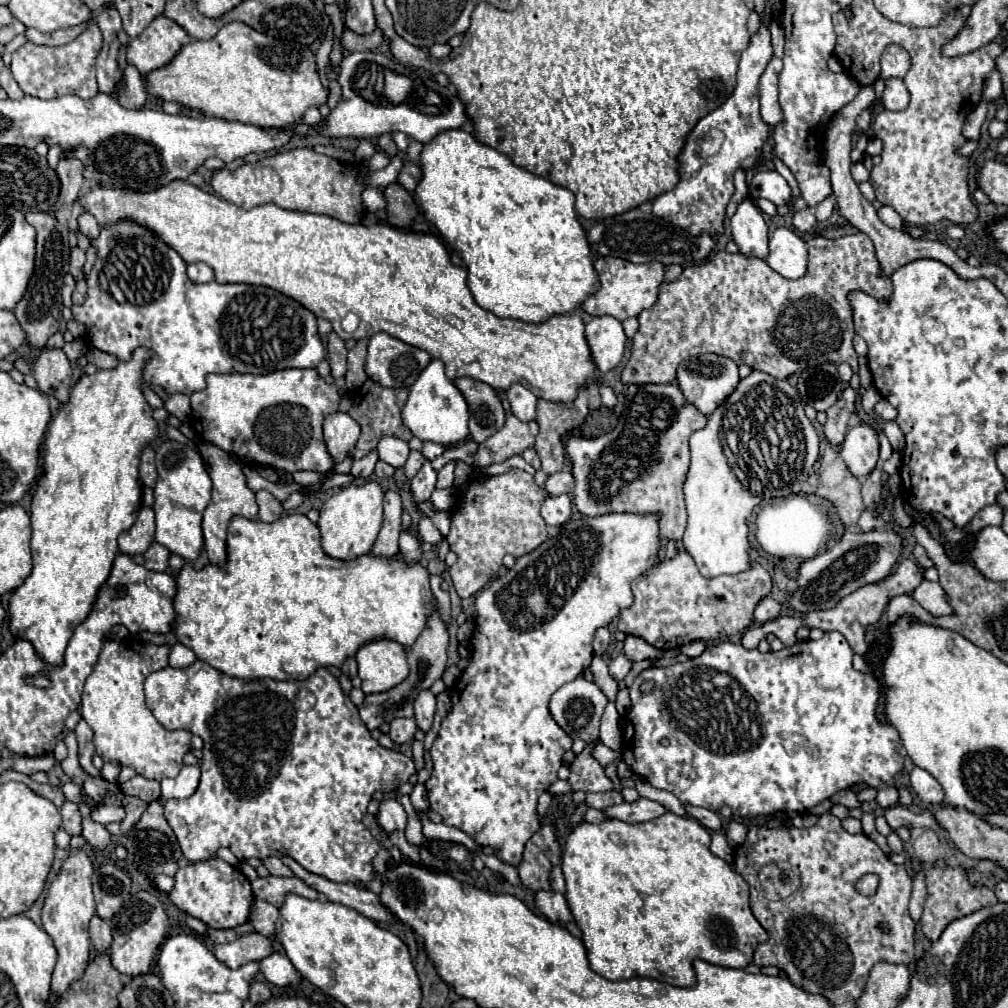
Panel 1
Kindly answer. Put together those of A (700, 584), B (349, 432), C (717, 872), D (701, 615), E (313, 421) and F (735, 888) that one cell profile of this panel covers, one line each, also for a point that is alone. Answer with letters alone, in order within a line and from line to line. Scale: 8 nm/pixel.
A D
B
C F
E

